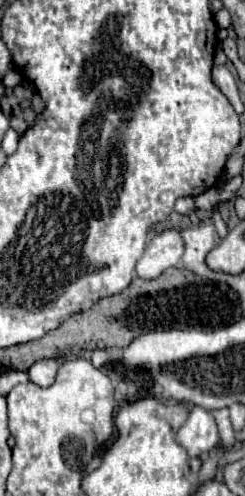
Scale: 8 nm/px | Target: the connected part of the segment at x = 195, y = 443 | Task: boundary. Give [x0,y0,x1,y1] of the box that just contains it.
[177,407,219,457]

